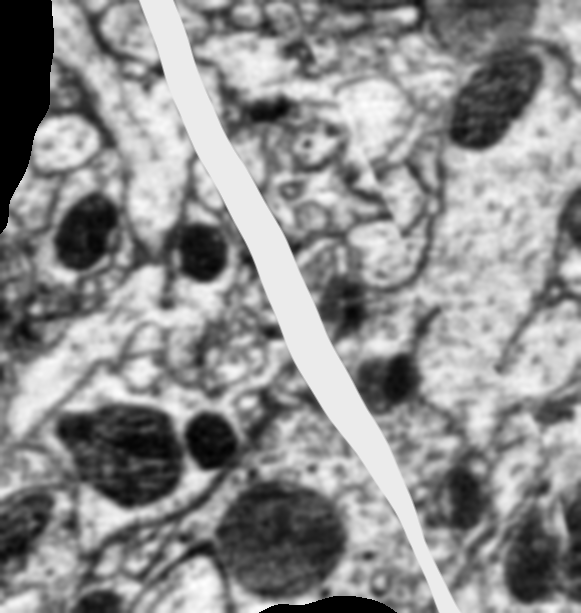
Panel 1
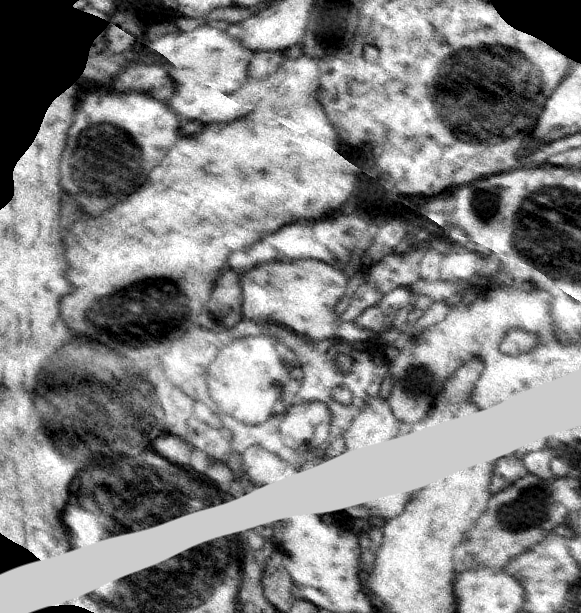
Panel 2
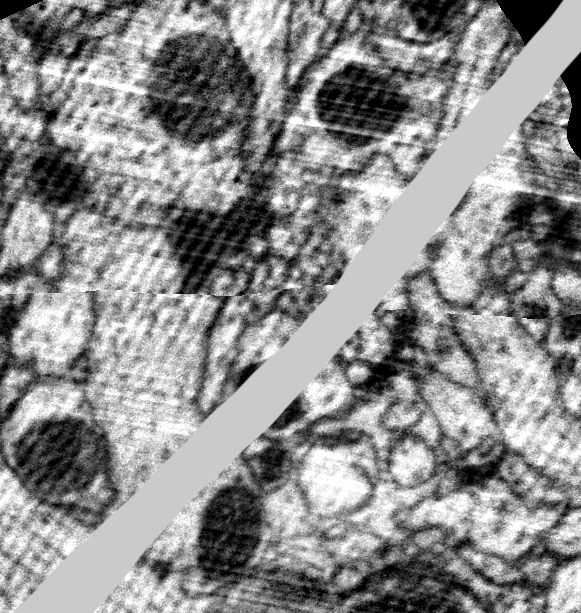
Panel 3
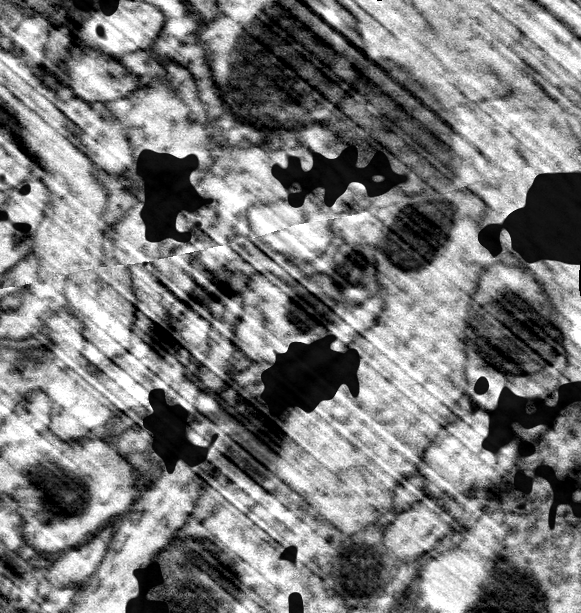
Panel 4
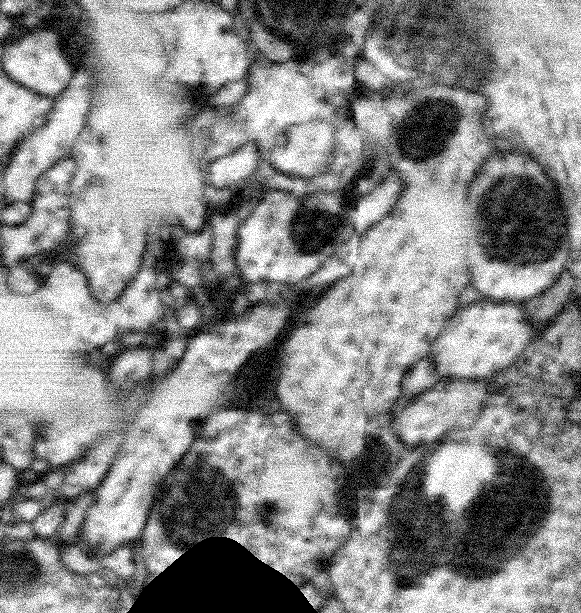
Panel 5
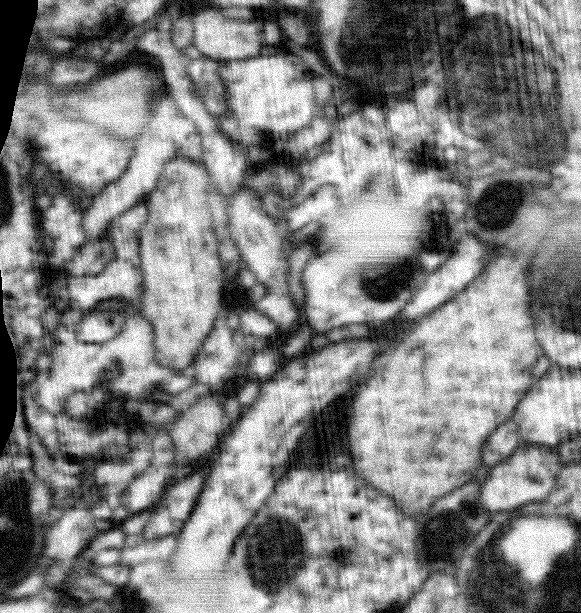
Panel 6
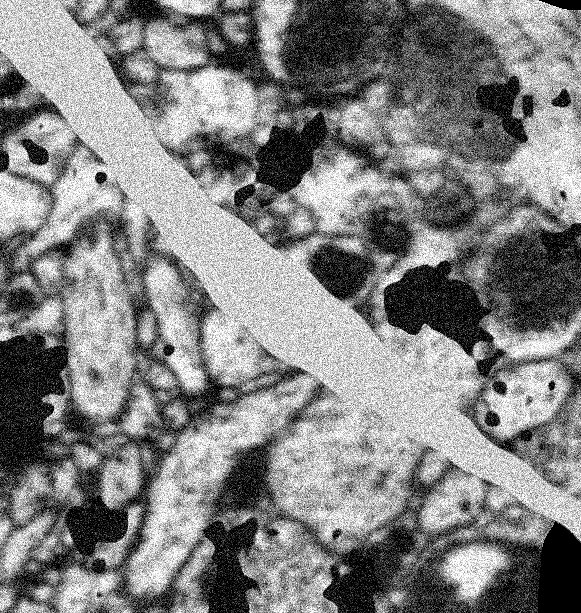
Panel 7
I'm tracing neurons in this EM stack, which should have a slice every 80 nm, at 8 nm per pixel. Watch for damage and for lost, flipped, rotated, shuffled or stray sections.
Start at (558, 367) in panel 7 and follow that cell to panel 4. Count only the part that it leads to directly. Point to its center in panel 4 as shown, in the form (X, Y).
(474, 454)

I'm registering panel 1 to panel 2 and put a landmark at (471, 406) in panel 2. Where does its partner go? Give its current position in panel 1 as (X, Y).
(151, 265)

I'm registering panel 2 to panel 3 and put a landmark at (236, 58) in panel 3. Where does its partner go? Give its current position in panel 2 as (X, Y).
(534, 108)

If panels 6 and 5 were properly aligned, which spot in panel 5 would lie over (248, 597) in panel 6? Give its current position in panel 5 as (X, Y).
(171, 551)

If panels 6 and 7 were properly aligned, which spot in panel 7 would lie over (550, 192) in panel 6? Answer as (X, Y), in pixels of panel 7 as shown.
(499, 187)

